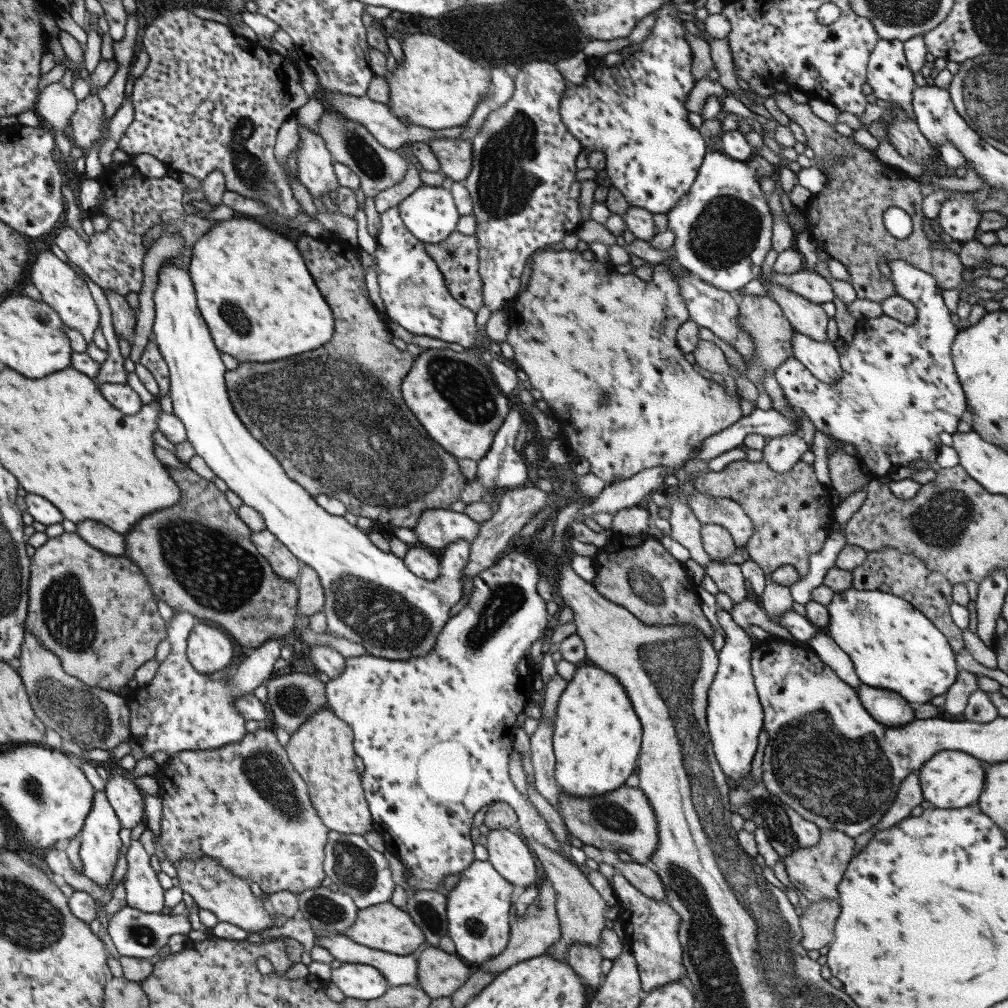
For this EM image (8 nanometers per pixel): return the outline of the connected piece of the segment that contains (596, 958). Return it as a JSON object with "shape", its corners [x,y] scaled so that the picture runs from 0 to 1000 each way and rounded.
{"shape":[[[568,937],[564,940],[564,948],[561,954],[576,970],[576,976],[580,980],[592,982],[596,978],[596,970],[598,970],[596,962],[594,962],[596,952],[598,952],[598,948],[594,946],[594,942],[588,942],[588,940],[582,940],[576,937]]]}

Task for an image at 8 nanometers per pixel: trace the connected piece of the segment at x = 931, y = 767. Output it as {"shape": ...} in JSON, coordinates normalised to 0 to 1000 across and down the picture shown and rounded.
{"shape":[[[930,746],[924,754],[920,754],[912,762],[912,780],[916,786],[916,792],[924,796],[930,804],[949,804],[957,800],[965,800],[969,790],[975,784],[975,764],[971,758],[973,754],[967,750],[961,750],[957,746]]]}

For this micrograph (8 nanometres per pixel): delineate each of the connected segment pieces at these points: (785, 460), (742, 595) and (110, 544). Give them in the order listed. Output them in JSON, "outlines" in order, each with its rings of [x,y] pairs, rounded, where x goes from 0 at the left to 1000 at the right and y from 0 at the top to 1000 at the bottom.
{"outlines":[[[[781,429],[775,433],[765,433],[757,444],[757,456],[767,468],[783,468],[803,442],[793,435],[793,431]]],[[[703,560],[699,567],[711,579],[713,587],[719,587],[727,599],[741,595],[743,587],[737,581],[739,571],[737,571],[733,560]]],[[[82,516],[76,520],[76,530],[92,544],[108,550],[108,552],[124,552],[124,532],[118,528],[112,528],[104,520]]]]}

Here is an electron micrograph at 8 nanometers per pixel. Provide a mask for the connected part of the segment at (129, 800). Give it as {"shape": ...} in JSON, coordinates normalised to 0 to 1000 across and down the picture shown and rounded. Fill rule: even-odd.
{"shape":[[[128,766],[124,770],[112,770],[106,772],[106,778],[102,782],[102,790],[110,798],[120,821],[126,823],[136,819],[144,808],[140,786],[132,780],[134,772],[136,772],[134,766]]]}

